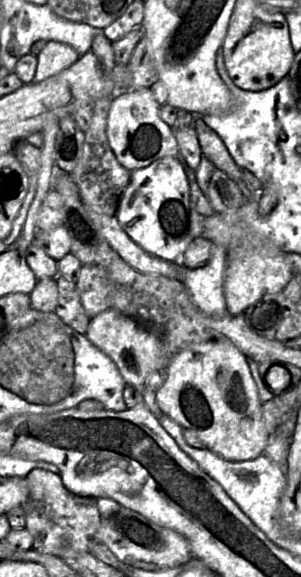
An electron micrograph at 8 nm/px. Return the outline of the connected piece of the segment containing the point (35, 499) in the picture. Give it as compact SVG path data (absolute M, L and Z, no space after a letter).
M33 469L25 478L29 495L22 508L26 514L25 528L33 537L32 548L60 558L67 551L90 551L101 523L97 498L72 493L65 487L59 474L44 469Z

